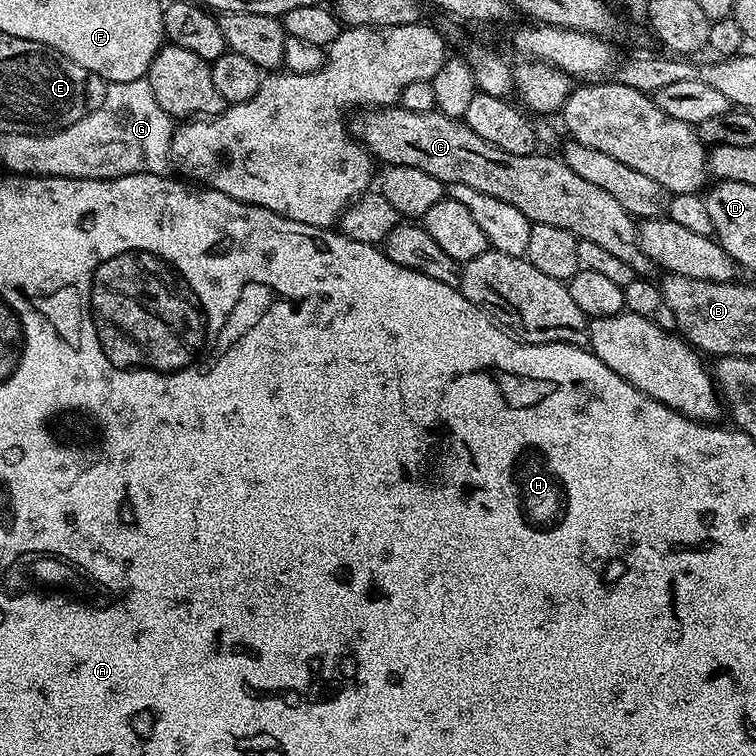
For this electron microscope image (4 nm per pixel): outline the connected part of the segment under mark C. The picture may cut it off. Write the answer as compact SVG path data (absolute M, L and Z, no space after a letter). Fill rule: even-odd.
M385 106L371 110L360 110L351 117L350 130L355 139L361 141L377 161L385 160L385 165L401 164L402 166L418 166L418 170L426 170L426 174L434 174L446 186L450 184L465 184L474 186L474 190L482 190L494 198L502 198L502 202L510 202L510 206L518 206L522 214L533 224L558 226L562 230L570 230L577 240L595 242L610 254L615 254L637 277L644 278L653 271L652 259L645 254L640 245L640 233L634 217L625 210L611 194L586 182L566 166L563 159L552 156L533 154L506 154L506 150L498 150L498 146L490 146L486 138L478 138L474 130L464 123L463 119L447 116L445 112L415 112L399 106Z

